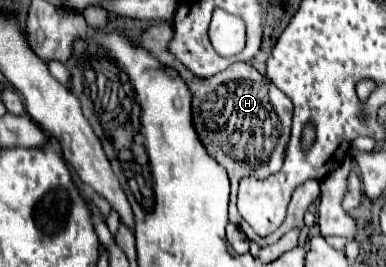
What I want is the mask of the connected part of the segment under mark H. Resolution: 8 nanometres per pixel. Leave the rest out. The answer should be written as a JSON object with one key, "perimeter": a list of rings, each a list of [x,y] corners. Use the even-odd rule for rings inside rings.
{"perimeter":[[[159,23],[159,25],[153,25],[153,27],[145,29],[143,35],[135,43],[139,47],[143,47],[145,51],[149,51],[151,55],[155,55],[155,59],[159,59],[159,63],[163,63],[163,67],[177,71],[179,77],[187,83],[187,87],[191,91],[191,97],[193,97],[191,117],[193,117],[199,141],[203,143],[207,153],[221,167],[227,169],[227,175],[231,179],[229,221],[239,225],[241,231],[251,241],[255,241],[259,247],[277,243],[281,239],[281,235],[287,233],[289,229],[303,227],[303,215],[305,215],[307,207],[320,196],[319,182],[317,180],[306,181],[293,191],[289,207],[287,207],[285,221],[281,223],[281,227],[273,235],[267,235],[267,237],[259,237],[241,219],[241,215],[235,207],[235,195],[237,195],[237,183],[241,181],[241,177],[247,177],[249,173],[253,173],[257,179],[263,179],[263,177],[269,177],[271,173],[275,173],[279,169],[281,159],[285,157],[285,147],[287,147],[289,131],[291,131],[291,115],[293,115],[291,99],[283,91],[279,91],[267,77],[263,77],[255,67],[251,67],[249,63],[233,63],[231,67],[213,75],[211,79],[195,77],[193,73],[187,71],[187,67],[183,67],[179,61],[175,61],[175,57],[171,57],[171,53],[167,51],[167,43],[171,41],[171,37],[173,37],[171,25],[169,23]]]}

